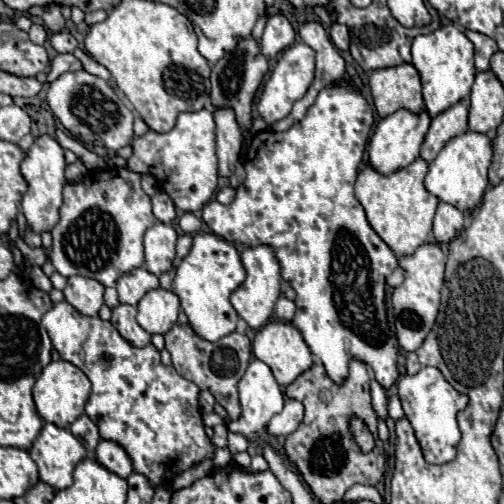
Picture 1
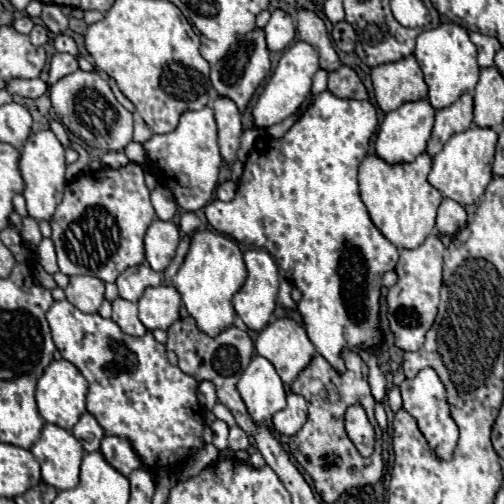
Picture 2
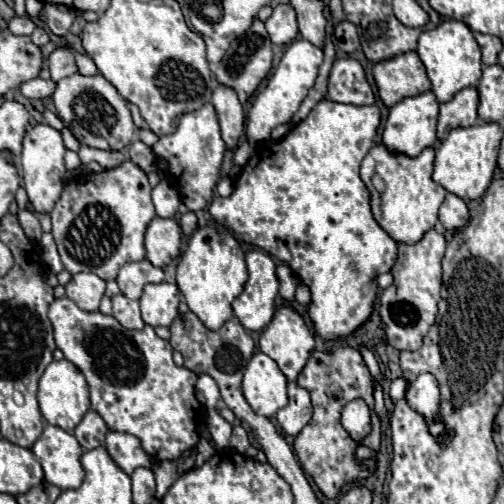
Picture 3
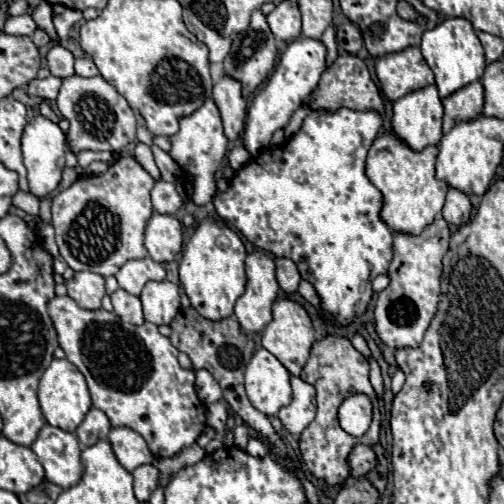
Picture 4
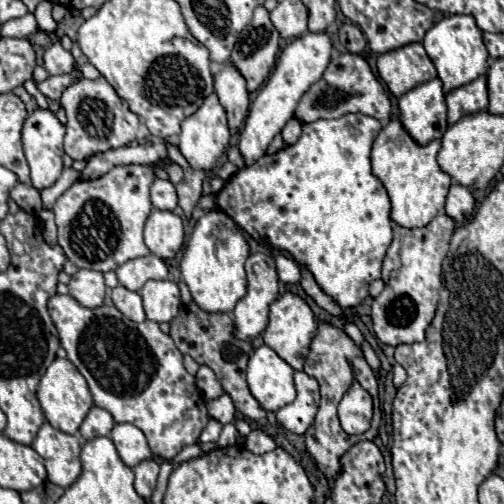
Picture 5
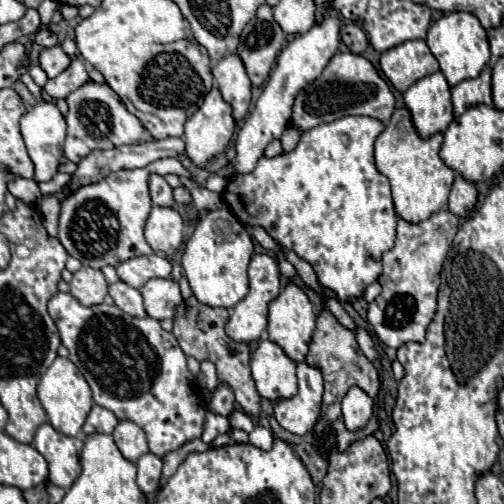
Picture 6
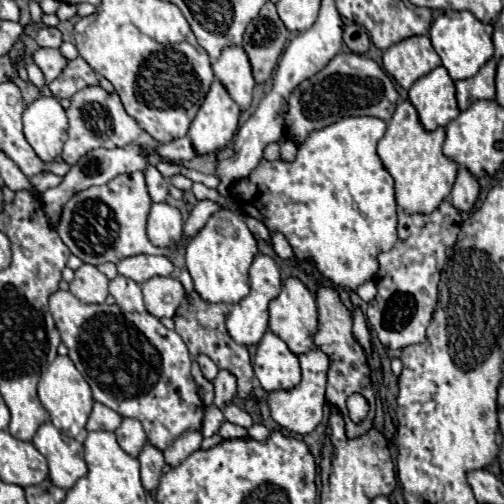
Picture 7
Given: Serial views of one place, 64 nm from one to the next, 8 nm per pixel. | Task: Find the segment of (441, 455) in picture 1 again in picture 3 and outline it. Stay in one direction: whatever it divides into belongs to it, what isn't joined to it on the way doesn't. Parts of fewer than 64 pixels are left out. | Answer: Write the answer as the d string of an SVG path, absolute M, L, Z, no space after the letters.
M424 372L416 380L406 382L404 398L412 410L424 416L428 432L432 432L432 436L436 436L440 442L452 436L452 432L440 420L440 388L438 380L432 374Z

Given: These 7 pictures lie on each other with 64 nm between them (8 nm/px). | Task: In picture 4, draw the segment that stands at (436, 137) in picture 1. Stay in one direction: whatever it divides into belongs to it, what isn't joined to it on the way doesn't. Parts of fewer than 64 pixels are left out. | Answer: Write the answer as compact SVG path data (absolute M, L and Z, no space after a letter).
M472 82L460 90L456 90L452 96L442 100L444 104L444 120L442 120L442 132L448 134L454 124L464 120L476 120L476 116L482 114L484 106L484 88L480 82Z

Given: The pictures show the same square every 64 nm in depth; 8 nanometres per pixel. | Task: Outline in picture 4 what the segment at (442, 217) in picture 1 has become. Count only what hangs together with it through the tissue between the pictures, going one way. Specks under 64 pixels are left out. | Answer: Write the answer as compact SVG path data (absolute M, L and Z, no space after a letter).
M450 188L446 196L446 204L442 208L442 218L452 226L462 226L470 220L470 214L472 214L472 204L468 196L462 194L460 190Z

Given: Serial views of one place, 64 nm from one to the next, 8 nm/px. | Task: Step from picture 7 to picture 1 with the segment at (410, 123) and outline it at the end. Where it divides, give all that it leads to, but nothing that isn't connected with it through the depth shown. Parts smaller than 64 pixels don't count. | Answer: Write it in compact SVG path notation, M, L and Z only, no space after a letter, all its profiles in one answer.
M416 158L410 166L382 176L374 172L370 166L364 166L358 174L354 194L366 210L366 218L374 232L388 244L388 248L400 256L410 256L418 246L428 240L432 230L434 212L438 206L438 198L428 194L424 188L424 176L428 172L428 164L422 158Z

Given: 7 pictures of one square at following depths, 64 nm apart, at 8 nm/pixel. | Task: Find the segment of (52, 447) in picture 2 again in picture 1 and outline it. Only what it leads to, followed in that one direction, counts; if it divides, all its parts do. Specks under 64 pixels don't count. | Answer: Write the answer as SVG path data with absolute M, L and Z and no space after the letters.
M48 422L28 452L38 464L40 480L54 490L68 488L74 466L86 458L86 448L68 430Z

